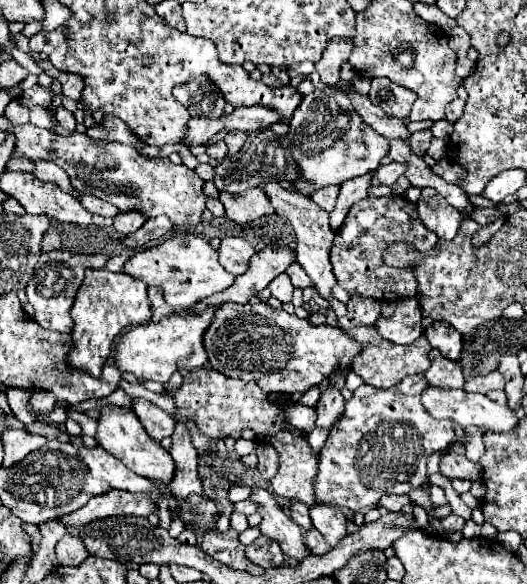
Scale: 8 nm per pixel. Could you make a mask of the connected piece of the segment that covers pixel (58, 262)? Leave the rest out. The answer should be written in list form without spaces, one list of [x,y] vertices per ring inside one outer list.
[[[50,251],[42,253],[38,261],[38,269],[32,275],[32,281],[26,287],[28,303],[34,307],[34,319],[40,327],[58,331],[58,333],[70,333],[72,331],[72,319],[70,319],[70,307],[74,303],[74,297],[78,293],[78,287],[84,281],[86,269],[100,269],[104,267],[104,255],[80,255],[70,251]]]

